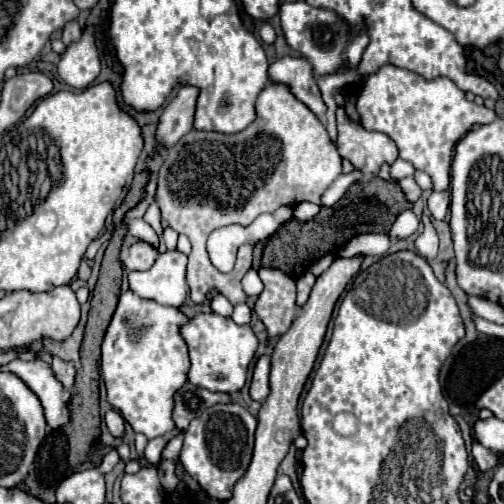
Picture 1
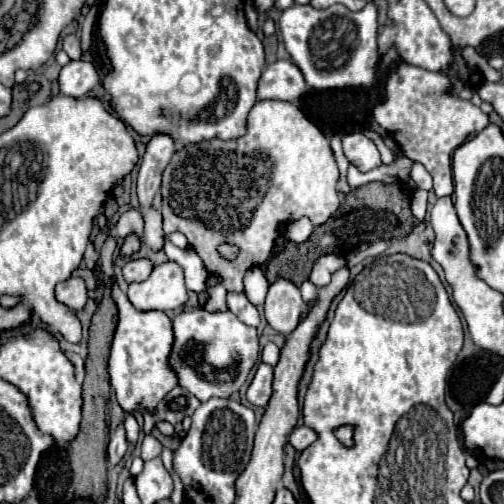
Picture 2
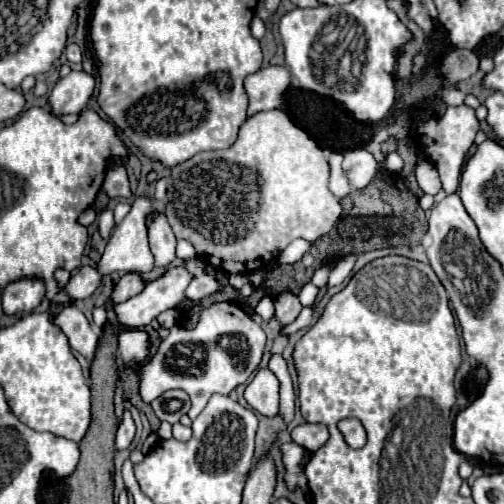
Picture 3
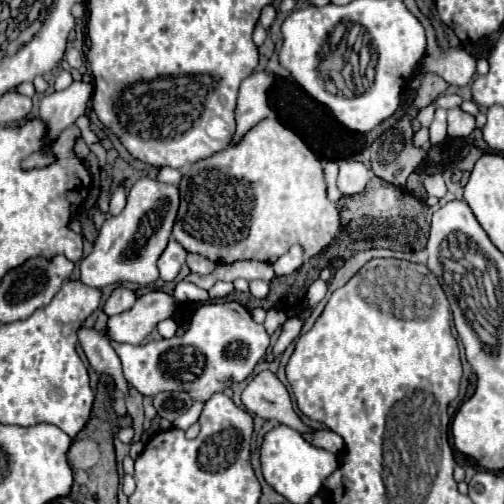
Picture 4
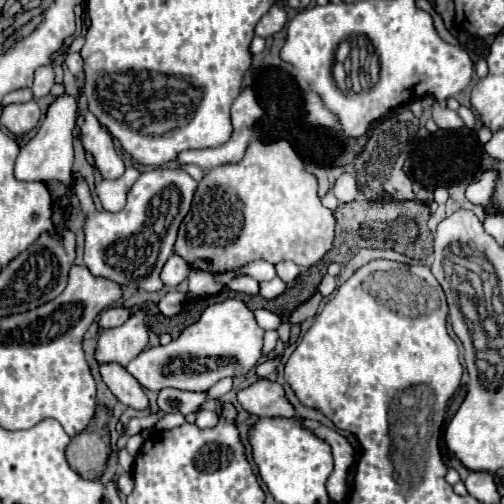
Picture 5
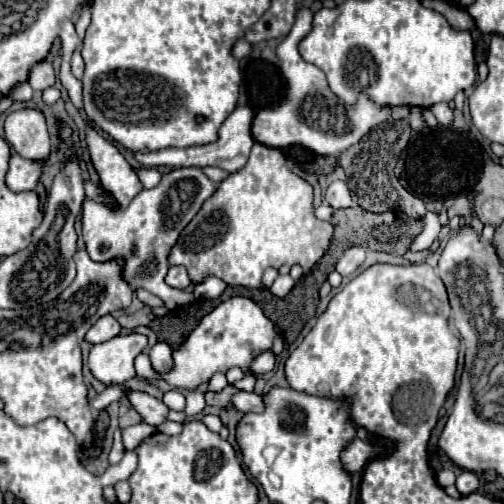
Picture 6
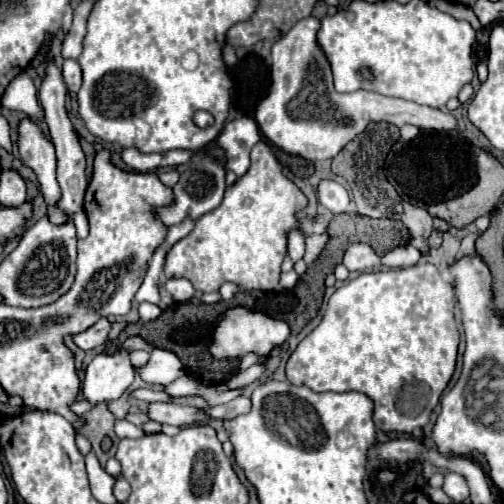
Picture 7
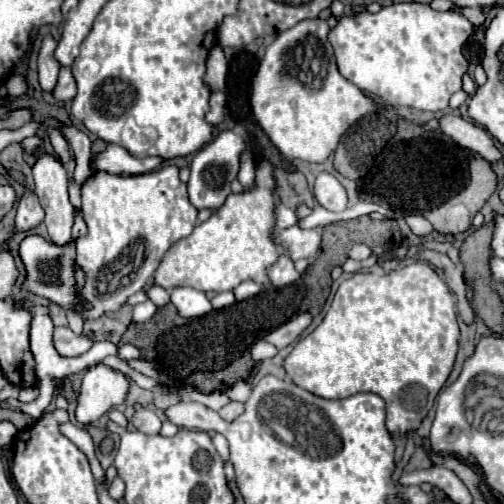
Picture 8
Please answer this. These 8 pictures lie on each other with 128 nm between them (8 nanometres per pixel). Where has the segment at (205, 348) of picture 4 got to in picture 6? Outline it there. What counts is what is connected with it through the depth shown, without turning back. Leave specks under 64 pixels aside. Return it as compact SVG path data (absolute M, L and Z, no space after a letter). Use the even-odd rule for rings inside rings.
M230 298L222 304L218 304L210 314L206 314L200 324L188 334L188 338L172 350L172 368L166 372L156 372L152 368L152 362L146 352L136 356L136 376L146 376L146 378L160 378L176 388L184 390L194 390L202 384L208 384L210 378L216 372L226 374L230 368L238 366L242 372L250 370L252 360L272 348L272 342L276 338L276 332L272 328L272 322L264 316L262 308L254 304L250 298Z

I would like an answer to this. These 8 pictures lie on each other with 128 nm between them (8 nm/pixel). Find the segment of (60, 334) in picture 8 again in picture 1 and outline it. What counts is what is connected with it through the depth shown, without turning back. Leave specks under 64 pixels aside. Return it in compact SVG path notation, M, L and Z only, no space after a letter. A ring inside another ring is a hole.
M138 240L128 248L128 254L124 256L122 264L128 270L148 270L154 264L156 256L158 256L158 248L156 246L148 244L144 240Z

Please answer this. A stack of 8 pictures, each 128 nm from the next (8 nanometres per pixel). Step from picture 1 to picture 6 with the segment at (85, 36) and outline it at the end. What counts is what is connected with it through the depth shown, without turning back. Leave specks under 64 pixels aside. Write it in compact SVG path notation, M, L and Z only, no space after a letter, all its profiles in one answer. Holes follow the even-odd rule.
M14 154L9 160L6 184L14 192L34 190L40 176L44 174L44 168L46 168L46 162L42 162L42 160L24 160Z

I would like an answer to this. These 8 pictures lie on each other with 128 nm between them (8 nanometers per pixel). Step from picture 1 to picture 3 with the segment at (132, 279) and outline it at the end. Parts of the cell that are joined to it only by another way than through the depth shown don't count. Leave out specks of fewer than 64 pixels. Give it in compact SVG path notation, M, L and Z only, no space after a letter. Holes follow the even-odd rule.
M168 268L160 278L146 284L146 288L116 304L118 322L126 328L144 328L164 310L182 304L184 290L190 282L190 274L184 268Z

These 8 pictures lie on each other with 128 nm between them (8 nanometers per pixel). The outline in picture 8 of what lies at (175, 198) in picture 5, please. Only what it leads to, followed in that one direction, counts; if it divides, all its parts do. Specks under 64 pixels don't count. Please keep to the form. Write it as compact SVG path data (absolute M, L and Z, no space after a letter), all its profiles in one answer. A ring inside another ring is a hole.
M232 130L220 132L210 144L206 144L200 152L194 154L192 164L190 164L190 180L188 180L188 198L190 204L198 210L210 208L210 210L218 210L226 196L230 194L230 182L236 178L238 174L238 166L240 166L240 152L246 148L244 138L234 134Z

